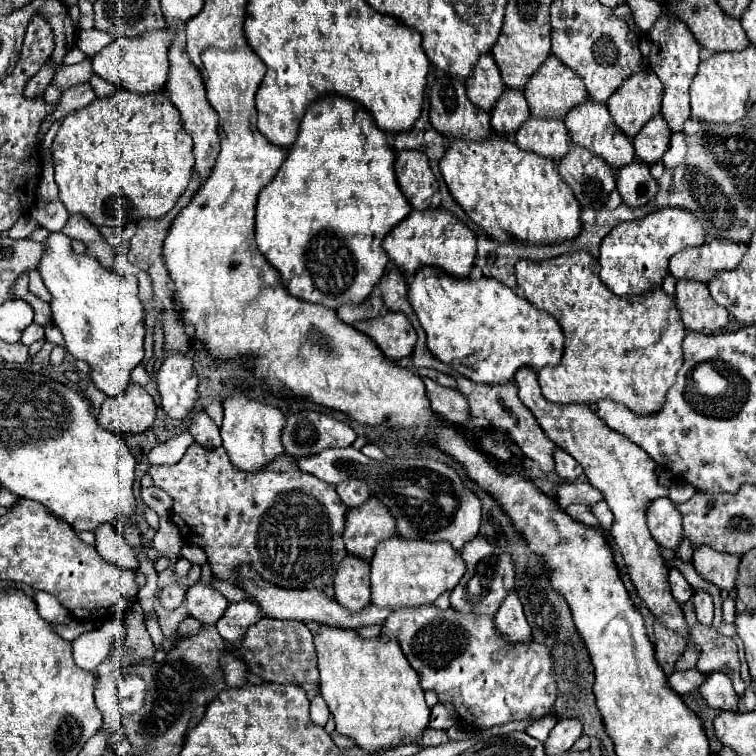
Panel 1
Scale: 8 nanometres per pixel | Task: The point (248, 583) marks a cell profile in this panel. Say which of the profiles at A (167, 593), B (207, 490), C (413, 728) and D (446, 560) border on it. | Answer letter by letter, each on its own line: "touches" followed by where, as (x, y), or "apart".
A: apart
B: touches (275, 584)
C: touches (338, 627)
D: touches (381, 607)

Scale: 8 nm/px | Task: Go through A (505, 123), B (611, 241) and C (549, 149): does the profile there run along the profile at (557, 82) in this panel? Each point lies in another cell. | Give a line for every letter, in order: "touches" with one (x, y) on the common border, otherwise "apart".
A: touches (526, 103)
B: apart
C: touches (547, 118)

